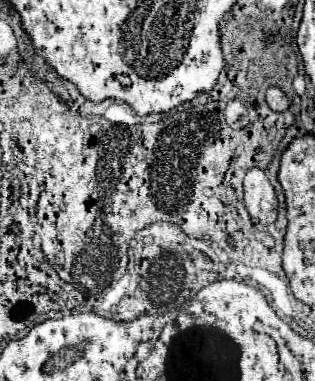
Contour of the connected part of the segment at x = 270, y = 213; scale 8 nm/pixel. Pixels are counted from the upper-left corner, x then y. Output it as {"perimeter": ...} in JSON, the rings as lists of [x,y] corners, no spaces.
{"perimeter":[[[252,167],[244,177],[244,201],[250,217],[258,219],[262,225],[270,225],[276,221],[278,199],[272,183],[266,173],[258,167]]]}

